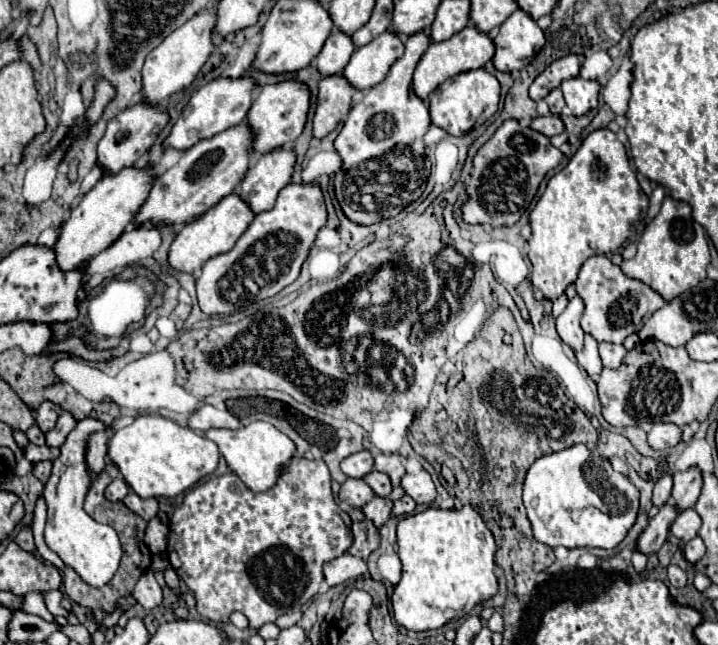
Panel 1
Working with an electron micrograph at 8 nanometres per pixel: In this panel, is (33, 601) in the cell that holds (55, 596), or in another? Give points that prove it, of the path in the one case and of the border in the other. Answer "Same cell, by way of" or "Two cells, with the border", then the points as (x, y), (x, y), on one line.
Two cells, with the border (44, 594), (43, 599), (45, 605), (47, 606), (47, 609), (55, 617)

